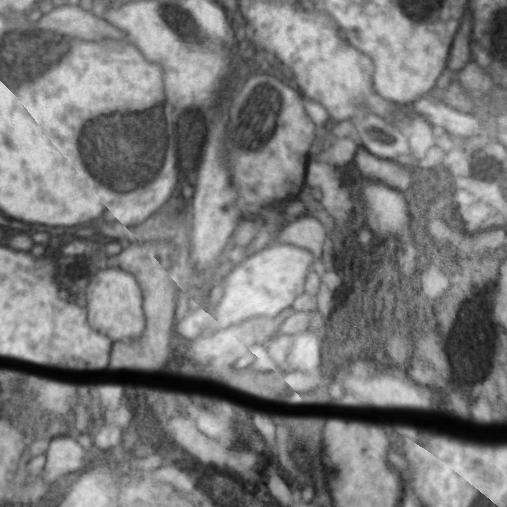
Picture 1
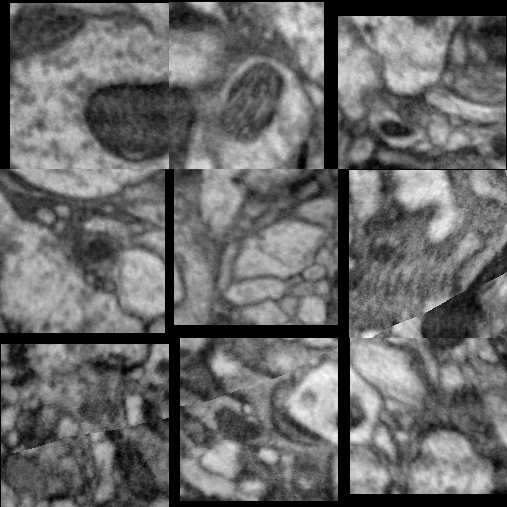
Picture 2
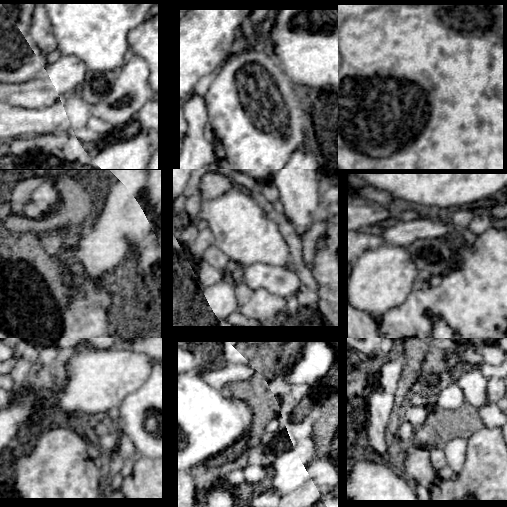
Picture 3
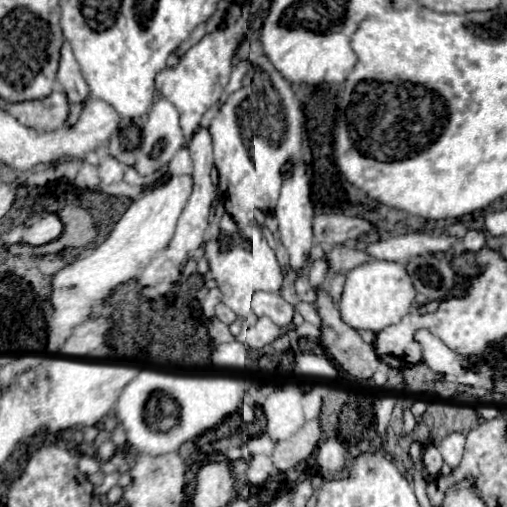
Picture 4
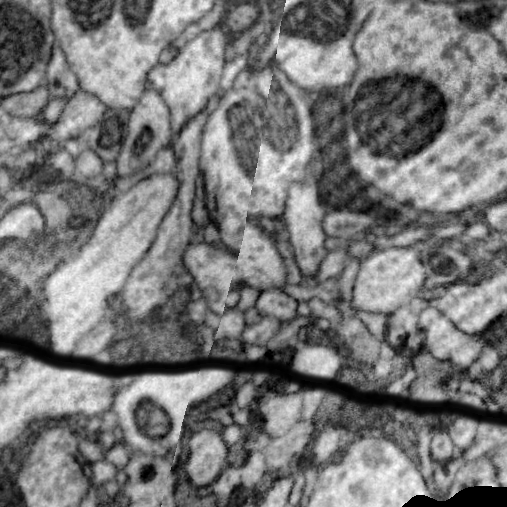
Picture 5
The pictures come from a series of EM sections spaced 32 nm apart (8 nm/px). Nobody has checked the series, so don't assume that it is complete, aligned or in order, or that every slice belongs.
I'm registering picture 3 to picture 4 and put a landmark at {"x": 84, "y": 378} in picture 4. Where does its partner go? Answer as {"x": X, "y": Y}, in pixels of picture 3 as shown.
{"x": 91, "y": 380}

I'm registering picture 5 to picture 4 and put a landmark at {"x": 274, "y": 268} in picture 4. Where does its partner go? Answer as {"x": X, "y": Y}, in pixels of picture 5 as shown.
{"x": 281, "y": 267}

